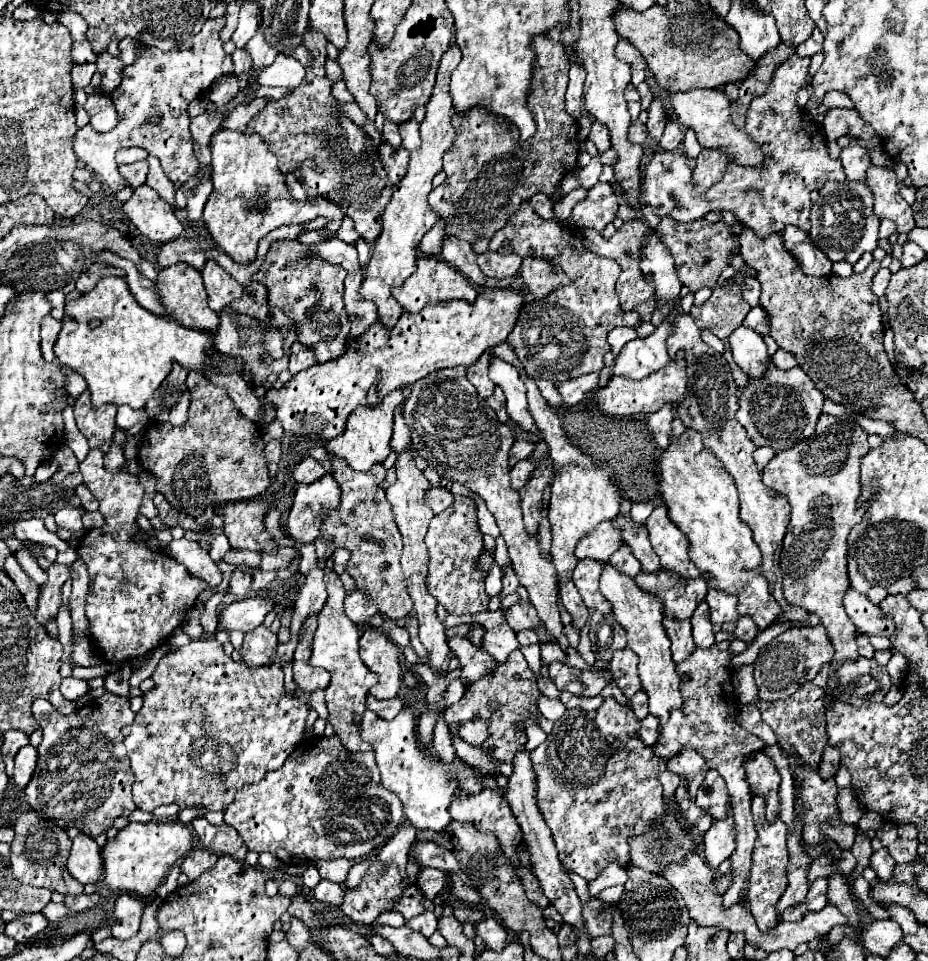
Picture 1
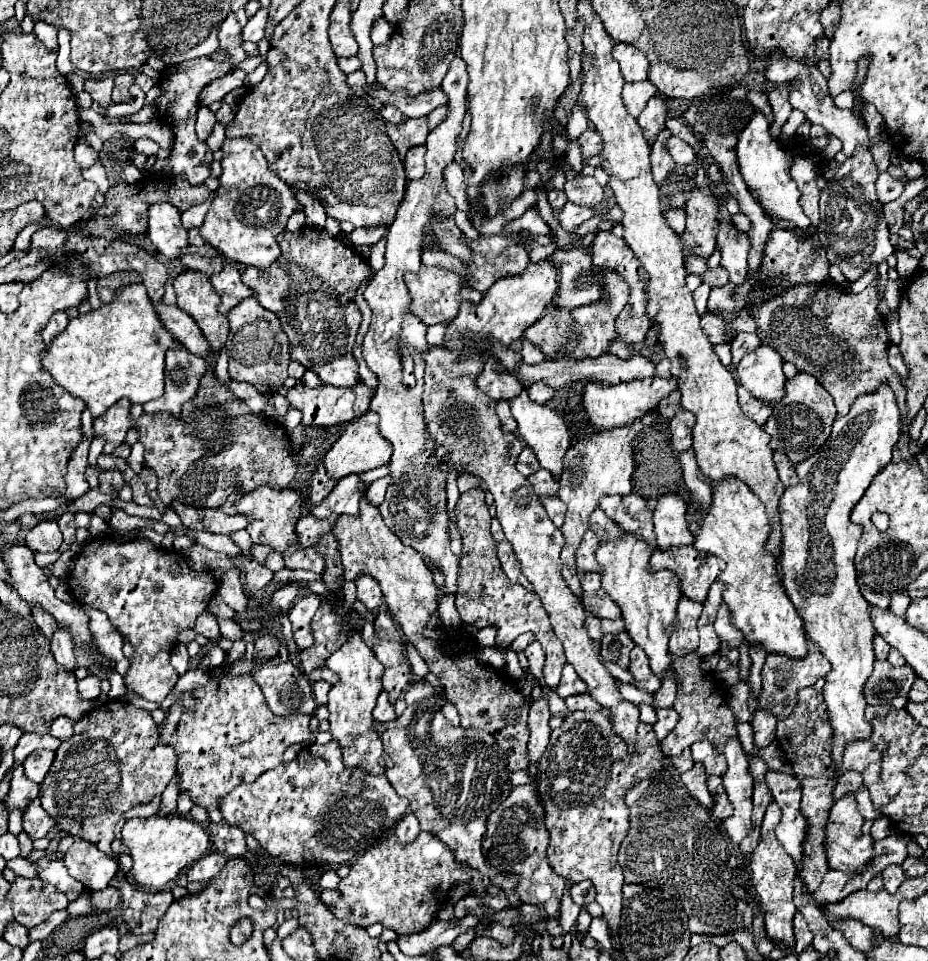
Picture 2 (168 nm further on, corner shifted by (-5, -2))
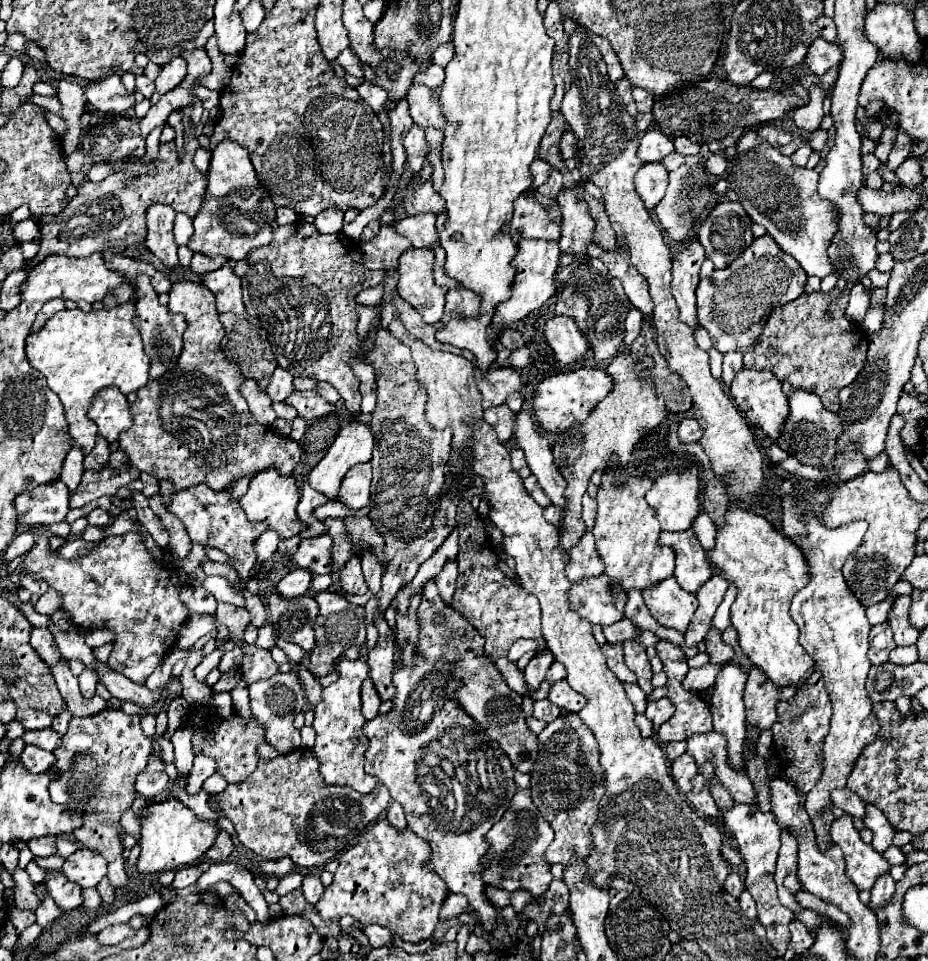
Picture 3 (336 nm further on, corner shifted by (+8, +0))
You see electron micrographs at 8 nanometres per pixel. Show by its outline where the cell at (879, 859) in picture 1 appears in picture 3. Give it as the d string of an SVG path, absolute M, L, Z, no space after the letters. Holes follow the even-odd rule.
M890 875L878 877L874 889L872 889L872 899L870 899L870 909L880 909L882 905L886 905L894 895L894 879Z

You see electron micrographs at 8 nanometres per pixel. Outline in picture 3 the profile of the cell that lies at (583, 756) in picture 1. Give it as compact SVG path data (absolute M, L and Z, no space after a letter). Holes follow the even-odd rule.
M568 715L558 717L548 723L548 727L538 735L540 753L536 759L536 769L532 771L532 801L548 817L556 839L548 847L548 863L568 865L568 859L578 853L582 859L590 853L590 827L596 821L598 803L604 795L604 781L600 773L600 751L596 749L596 739L592 731L580 721L580 717Z

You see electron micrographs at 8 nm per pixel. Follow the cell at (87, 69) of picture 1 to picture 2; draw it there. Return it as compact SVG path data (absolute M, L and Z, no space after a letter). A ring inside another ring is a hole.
M103 77L103 79L85 79L85 91L97 101L99 105L109 105L111 101L111 89L113 89L113 77Z

